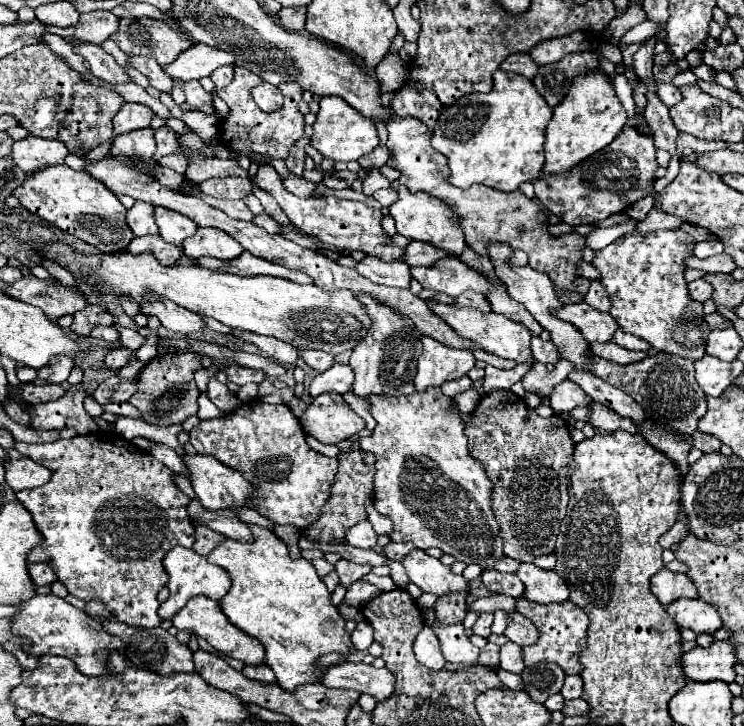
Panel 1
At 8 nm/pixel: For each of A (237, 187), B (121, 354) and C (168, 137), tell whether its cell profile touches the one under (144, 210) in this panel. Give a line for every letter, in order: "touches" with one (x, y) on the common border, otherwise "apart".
A: apart
B: apart
C: apart

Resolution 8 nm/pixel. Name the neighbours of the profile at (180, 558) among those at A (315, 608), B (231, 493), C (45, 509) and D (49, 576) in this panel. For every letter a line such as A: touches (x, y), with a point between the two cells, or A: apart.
A: touches (227, 574)
B: apart
C: touches (165, 555)
D: apart

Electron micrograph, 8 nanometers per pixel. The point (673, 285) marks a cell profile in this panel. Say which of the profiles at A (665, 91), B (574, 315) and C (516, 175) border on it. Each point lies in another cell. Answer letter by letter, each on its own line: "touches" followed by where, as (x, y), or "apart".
A: apart
B: touches (615, 319)
C: apart

